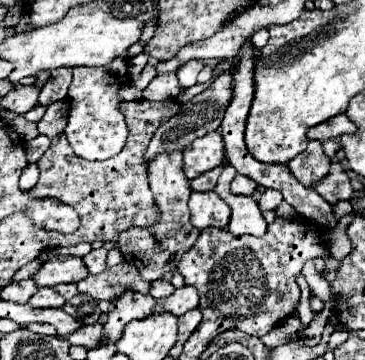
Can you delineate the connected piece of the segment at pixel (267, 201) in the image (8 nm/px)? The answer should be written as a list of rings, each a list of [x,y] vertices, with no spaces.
[[[268,188],[268,190],[262,194],[260,210],[274,210],[282,200],[284,200],[284,198],[282,198],[282,192],[278,192],[278,190],[270,190],[270,188]]]

